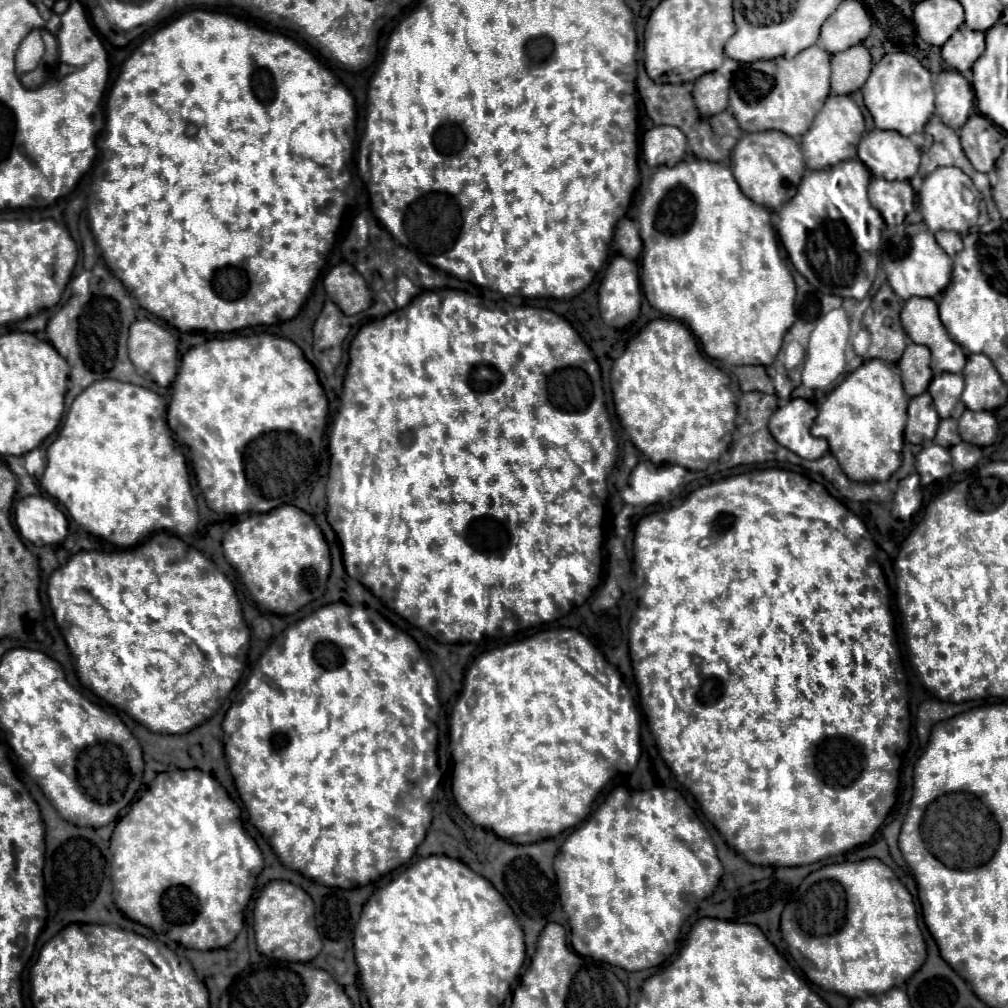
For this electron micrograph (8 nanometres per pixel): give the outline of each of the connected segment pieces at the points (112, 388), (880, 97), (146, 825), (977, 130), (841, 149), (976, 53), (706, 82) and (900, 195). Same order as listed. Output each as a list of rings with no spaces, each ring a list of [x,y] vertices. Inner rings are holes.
[[[105,378],[105,380],[97,380],[93,382],[89,388],[85,388],[71,404],[69,412],[67,412],[67,418],[63,422],[63,428],[57,436],[57,440],[47,448],[47,468],[45,468],[45,474],[41,478],[41,486],[57,500],[61,502],[69,516],[83,528],[87,530],[89,534],[97,536],[97,538],[103,538],[115,546],[119,546],[121,549],[133,548],[137,544],[141,544],[145,538],[149,538],[151,534],[155,532],[161,532],[161,530],[167,530],[167,532],[173,532],[177,536],[187,536],[187,534],[193,534],[197,530],[197,522],[199,522],[199,516],[197,516],[197,502],[195,502],[195,496],[191,492],[191,484],[189,484],[189,470],[187,470],[187,460],[183,456],[183,452],[179,450],[179,444],[173,440],[173,434],[167,426],[167,404],[165,400],[147,390],[147,388],[141,388],[141,386],[135,386],[135,384],[127,384],[127,382],[119,382],[119,380],[111,380],[111,378]]]
[[[895,52],[895,54],[885,54],[871,70],[869,80],[861,88],[863,100],[867,110],[873,116],[875,128],[885,128],[885,130],[895,130],[901,132],[901,136],[911,136],[915,132],[923,132],[923,126],[931,118],[935,106],[935,92],[933,92],[933,82],[931,82],[931,72],[923,68],[923,64],[907,54],[907,52]]]
[[[197,768],[157,774],[149,790],[117,822],[111,836],[111,854],[111,882],[117,908],[127,918],[196,950],[225,948],[235,940],[243,926],[243,910],[263,870],[263,854],[243,830],[239,806],[211,774]]]
[[[973,114],[959,130],[963,152],[979,172],[991,172],[1005,148],[1005,134],[989,118]]]
[[[831,94],[821,108],[821,112],[815,116],[811,128],[803,134],[801,150],[807,162],[809,170],[825,170],[829,166],[835,166],[839,162],[851,160],[857,156],[857,144],[861,140],[861,134],[865,130],[863,114],[859,106],[853,102],[851,96],[837,96]]]
[[[961,26],[941,48],[943,60],[959,72],[969,70],[983,52],[985,32],[973,32],[967,26]]]
[[[719,72],[701,76],[693,88],[693,98],[699,114],[713,116],[723,112],[729,102],[727,92],[729,92],[729,82]]]
[[[871,178],[869,200],[871,206],[879,210],[887,226],[903,224],[906,216],[914,210],[914,191],[907,180]]]

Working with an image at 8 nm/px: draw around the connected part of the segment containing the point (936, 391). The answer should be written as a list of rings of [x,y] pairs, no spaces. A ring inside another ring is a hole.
[[[943,372],[931,380],[929,394],[933,396],[933,404],[941,418],[957,420],[965,412],[965,404],[961,404],[963,386],[963,376],[951,372]]]

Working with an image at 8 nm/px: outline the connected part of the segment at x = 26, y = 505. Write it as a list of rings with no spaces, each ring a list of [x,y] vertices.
[[[27,496],[15,504],[15,522],[23,539],[35,546],[61,544],[67,536],[65,514],[43,496]]]

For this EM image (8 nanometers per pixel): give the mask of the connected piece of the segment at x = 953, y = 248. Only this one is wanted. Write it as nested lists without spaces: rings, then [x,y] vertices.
[[[937,232],[935,238],[937,238],[937,244],[939,244],[949,256],[955,256],[955,254],[963,248],[961,236],[959,236],[957,232]]]

